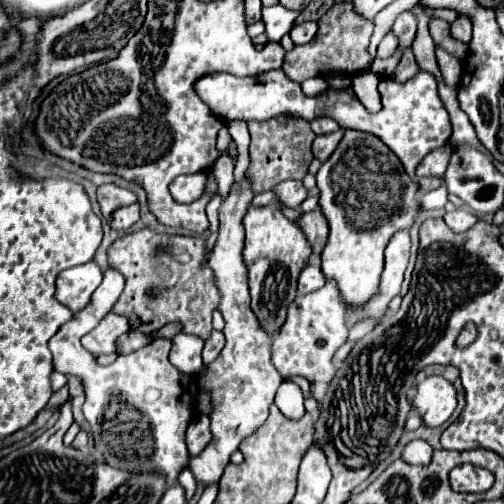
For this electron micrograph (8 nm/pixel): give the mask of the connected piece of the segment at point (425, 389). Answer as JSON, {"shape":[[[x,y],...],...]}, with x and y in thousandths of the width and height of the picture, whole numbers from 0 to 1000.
{"shape":[[[845,748],[837,760],[829,760],[817,804],[833,815],[849,847],[873,847],[909,804],[905,768],[881,748]]]}

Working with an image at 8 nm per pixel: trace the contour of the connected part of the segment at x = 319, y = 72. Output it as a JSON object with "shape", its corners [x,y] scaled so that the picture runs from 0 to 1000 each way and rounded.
{"shape":[[[667,6],[651,26],[635,34],[627,77],[619,77],[619,85],[571,101],[560,137],[571,149],[571,157],[587,165],[599,165],[603,157],[615,153],[659,153],[659,149],[702,153],[726,139],[734,125],[730,89],[740,58],[736,42],[714,34],[702,22],[698,6]]]}

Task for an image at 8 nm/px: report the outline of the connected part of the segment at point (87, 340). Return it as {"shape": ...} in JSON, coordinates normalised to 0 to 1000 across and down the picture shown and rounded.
{"shape":[[[214,621],[175,665],[163,669],[163,685],[183,700],[183,704],[202,704],[202,700],[222,700],[226,696],[226,677],[254,657],[254,633],[242,625]]]}

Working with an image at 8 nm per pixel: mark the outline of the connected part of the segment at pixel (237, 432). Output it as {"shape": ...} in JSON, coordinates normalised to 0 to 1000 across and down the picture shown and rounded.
{"shape":[[[488,347],[476,363],[460,363],[452,391],[437,407],[437,462],[417,510],[417,530],[425,534],[429,565],[440,581],[440,601],[433,613],[448,637],[448,649],[444,649],[448,688],[440,692],[433,712],[417,720],[409,736],[393,748],[397,772],[413,776],[417,784],[413,827],[417,827],[421,875],[393,907],[377,915],[377,927],[385,946],[409,962],[437,950],[437,942],[444,938],[444,927],[456,919],[456,903],[472,891],[480,871],[500,863],[500,855],[508,855],[508,847],[516,847],[528,835],[536,819],[536,804],[544,800],[548,772],[560,760],[560,748],[548,740],[536,716],[536,669],[512,641],[504,617],[496,613],[492,542],[480,518],[480,490],[484,490],[480,431],[496,415],[500,395],[504,395],[504,379]]]}

